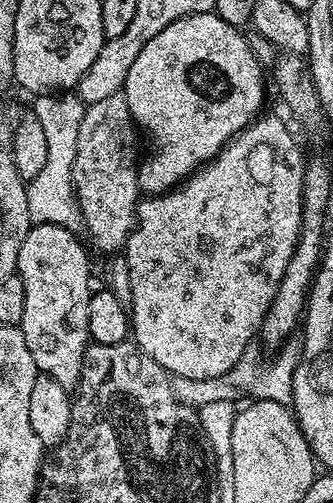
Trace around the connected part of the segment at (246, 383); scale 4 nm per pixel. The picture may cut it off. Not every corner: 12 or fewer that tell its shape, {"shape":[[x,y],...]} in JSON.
{"shape":[[301,345],[263,362],[254,348],[217,379],[174,378],[175,398],[198,407],[244,399],[290,406]]}

